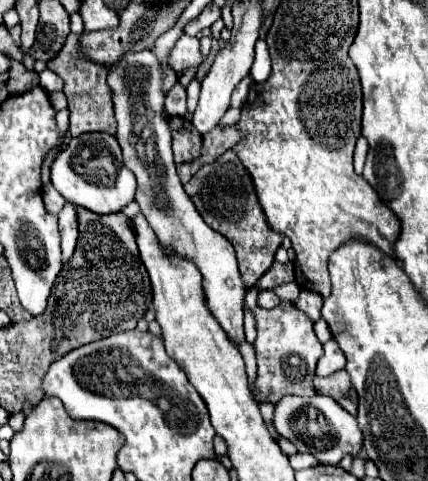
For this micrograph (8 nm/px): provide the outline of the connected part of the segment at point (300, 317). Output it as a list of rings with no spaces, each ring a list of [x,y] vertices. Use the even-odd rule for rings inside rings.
[[[247,290],[245,306],[253,312],[257,322],[257,338],[255,338],[255,354],[257,354],[257,380],[255,380],[255,396],[259,402],[279,402],[287,394],[295,396],[313,396],[313,376],[315,364],[323,354],[323,346],[313,332],[311,318],[295,306],[295,302],[281,300],[279,306],[265,310],[257,306],[257,290]]]

